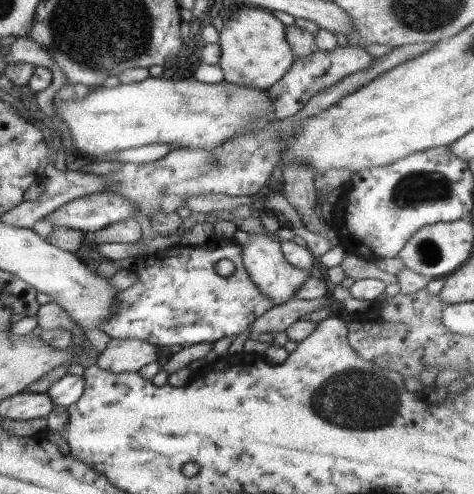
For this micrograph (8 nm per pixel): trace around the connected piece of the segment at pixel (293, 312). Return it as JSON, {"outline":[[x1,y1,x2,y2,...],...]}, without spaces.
{"outline":[[295,297,285,304,274,306,263,316,256,318,255,322,252,322,251,326,247,328,250,330,250,338,255,340,259,333,271,336,276,332,284,332,294,322,299,321,303,314,319,310,319,308,330,308,331,304,335,304,335,300,331,302,329,298,325,297,315,300,303,300]]}

